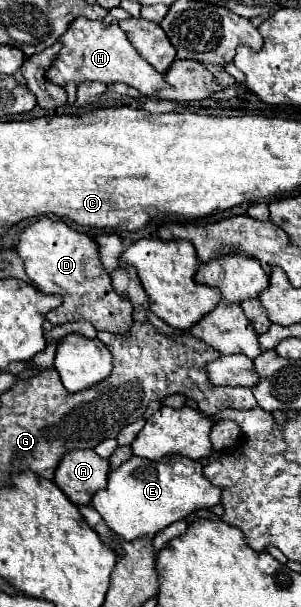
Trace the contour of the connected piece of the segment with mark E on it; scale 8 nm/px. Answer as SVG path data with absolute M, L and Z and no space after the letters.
M132 456L110 472L108 486L98 490L92 498L92 506L106 520L110 530L128 542L140 536L154 536L194 510L212 508L218 502L220 490L204 478L202 464L183 456L173 456L169 462L152 462Z

